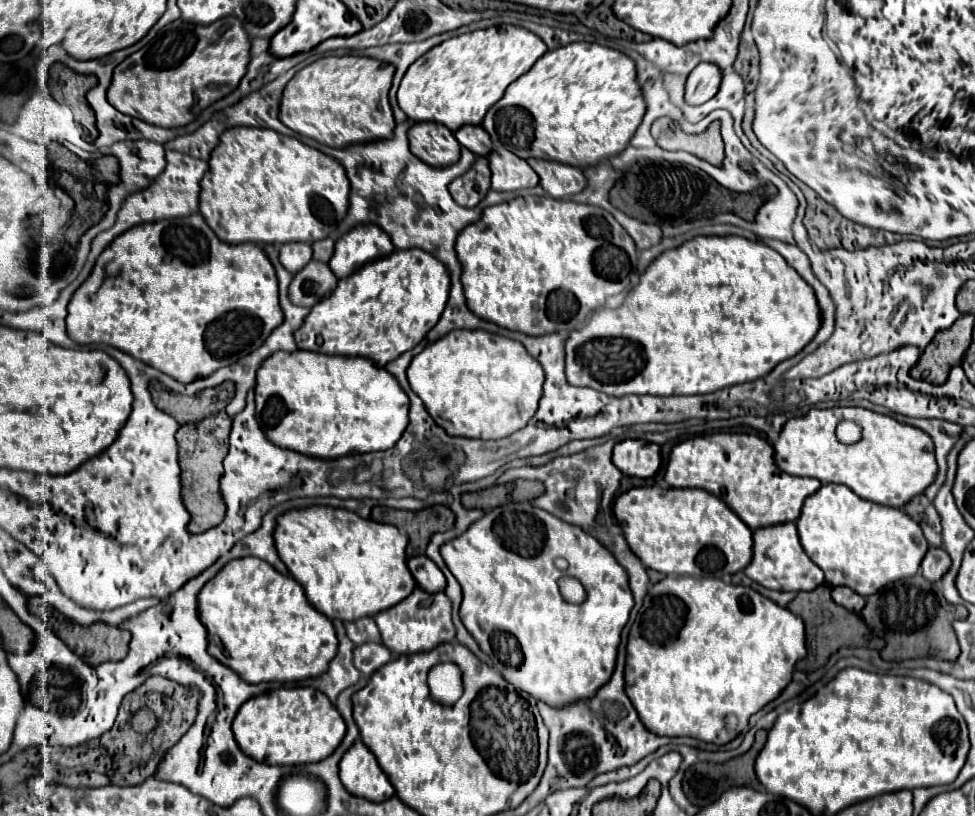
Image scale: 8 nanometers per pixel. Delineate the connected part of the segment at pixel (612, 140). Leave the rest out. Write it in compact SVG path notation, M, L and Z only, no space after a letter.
M574 42L546 52L528 74L514 80L514 84L506 88L502 100L486 112L482 126L490 132L494 148L506 148L524 160L550 158L562 164L586 168L620 154L632 140L644 114L646 102L636 82L634 60L594 42Z

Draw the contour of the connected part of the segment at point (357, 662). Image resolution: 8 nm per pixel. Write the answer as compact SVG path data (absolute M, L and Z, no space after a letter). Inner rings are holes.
M362 644L354 648L354 666L364 674L372 676L378 668L382 668L392 658L390 650L384 644Z

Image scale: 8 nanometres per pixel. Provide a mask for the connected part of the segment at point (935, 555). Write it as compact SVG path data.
M930 546L920 564L922 576L926 576L926 580L930 582L938 582L946 574L948 568L950 568L950 556L946 556L944 548Z

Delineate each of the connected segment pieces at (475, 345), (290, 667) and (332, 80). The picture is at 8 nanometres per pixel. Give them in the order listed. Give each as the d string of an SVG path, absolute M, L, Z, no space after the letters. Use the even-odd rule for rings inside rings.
M454 330L412 358L408 382L448 434L496 440L524 428L536 414L544 370L518 340L486 330Z
M252 556L228 562L204 584L198 592L198 618L208 632L210 656L250 684L320 676L338 648L330 618L306 600L300 584Z
M364 56L318 58L312 64L300 68L294 74L294 78L286 84L282 102L280 102L280 122L302 136L308 136L320 144L336 146L336 148L342 148L354 142L390 138L396 126L392 108L388 104L388 90L392 84L392 76L394 76L394 66L382 64L380 60L374 60L374 58L364 58Z

